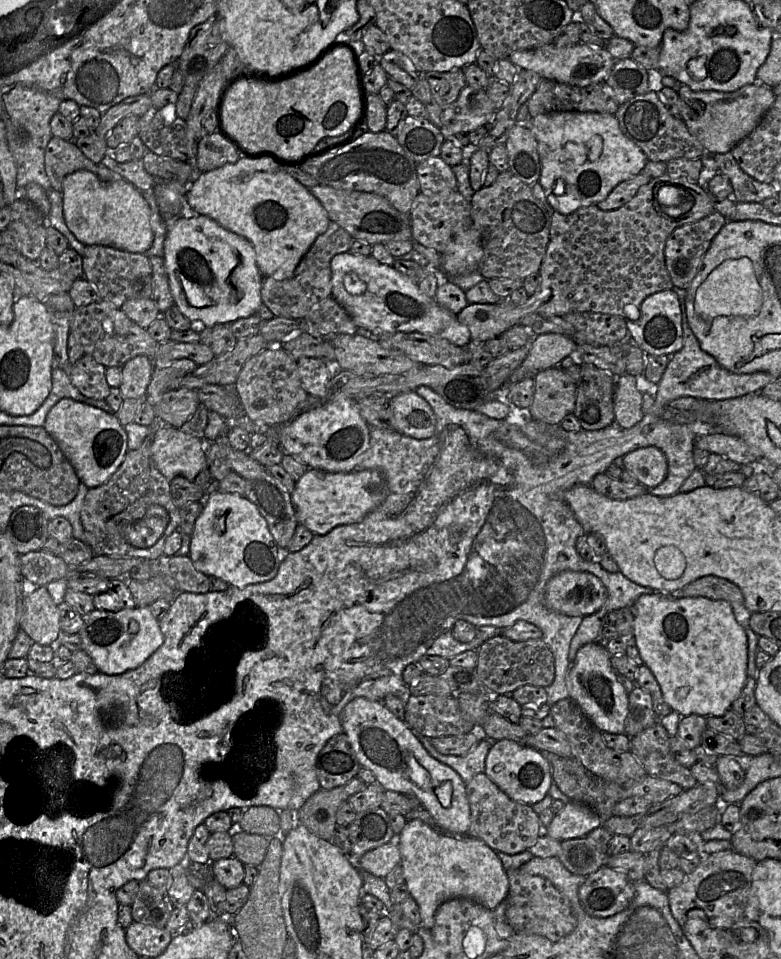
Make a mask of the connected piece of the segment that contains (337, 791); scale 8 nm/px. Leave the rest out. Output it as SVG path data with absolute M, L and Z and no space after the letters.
M354 777L343 786L315 792L296 814L299 824L304 825L316 836L331 840L336 824L336 813L343 802L362 791L367 785Z

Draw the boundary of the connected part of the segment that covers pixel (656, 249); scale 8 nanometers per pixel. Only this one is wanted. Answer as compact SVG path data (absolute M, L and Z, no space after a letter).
M667 172L641 186L629 202L616 210L604 211L597 205L590 205L571 214L554 211L551 214L549 242L538 272L541 281L536 292L522 305L514 305L509 299L502 299L496 304L469 303L456 315L457 319L468 327L471 340L483 342L499 337L529 314L564 316L570 312L592 311L622 316L627 320L638 312L646 297L674 287L664 256L669 235L677 227L696 222L714 211L711 194L705 187L686 178L673 178Z

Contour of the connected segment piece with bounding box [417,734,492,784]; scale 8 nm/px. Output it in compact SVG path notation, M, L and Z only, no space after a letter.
M481 734L476 747L471 748L471 750L463 756L443 755L434 748L429 738L424 736L417 737L433 758L456 771L465 784L470 782L476 774L484 773L485 760L492 742L486 737L481 737Z

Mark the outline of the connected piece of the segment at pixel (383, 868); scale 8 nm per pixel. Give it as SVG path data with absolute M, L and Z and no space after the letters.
M392 841L366 852L357 862L359 870L364 870L384 879L401 861L401 854L396 842Z

